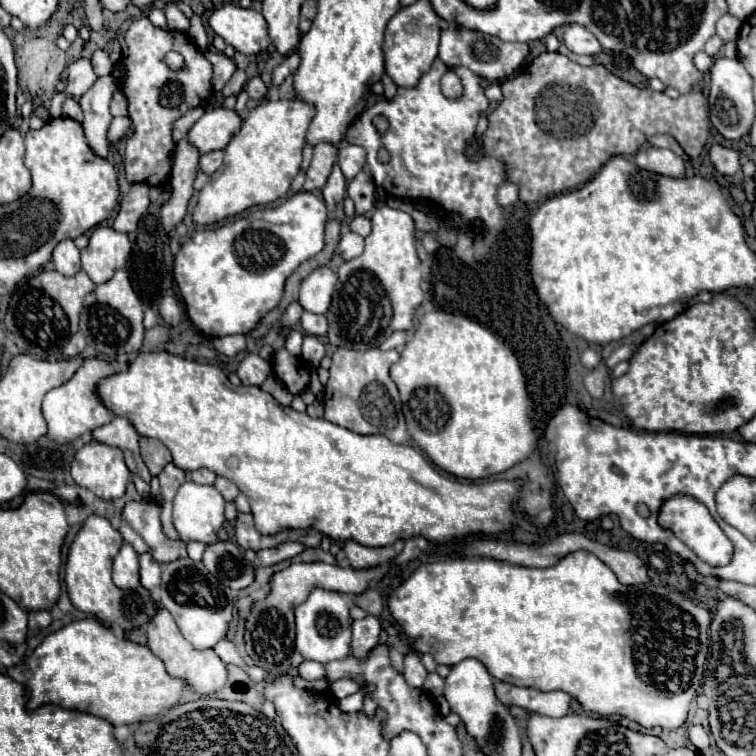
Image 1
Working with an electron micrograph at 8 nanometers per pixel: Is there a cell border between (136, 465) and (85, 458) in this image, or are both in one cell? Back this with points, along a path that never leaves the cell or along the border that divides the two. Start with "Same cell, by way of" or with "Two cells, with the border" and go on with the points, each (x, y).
Two cells, with the border (90, 439), (121, 449), (124, 461), (132, 475)

